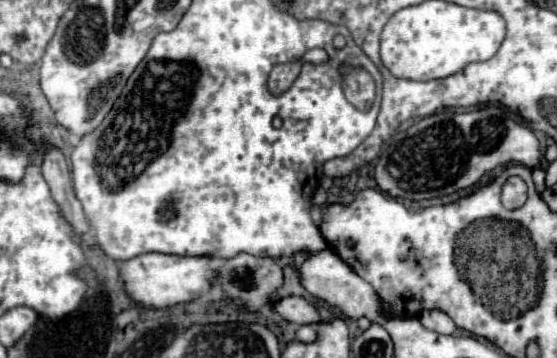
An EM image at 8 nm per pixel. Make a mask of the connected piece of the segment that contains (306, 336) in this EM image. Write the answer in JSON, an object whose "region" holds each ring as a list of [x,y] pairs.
{"region":[[[304,324],[296,330],[296,338],[300,342],[314,342],[316,340],[316,328],[312,324]]]}

